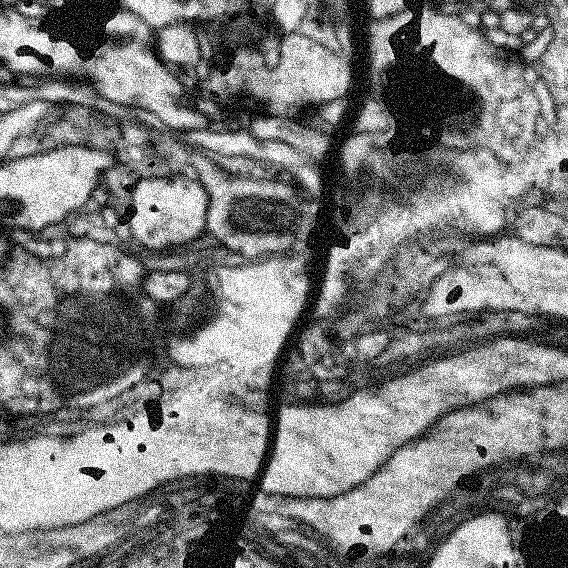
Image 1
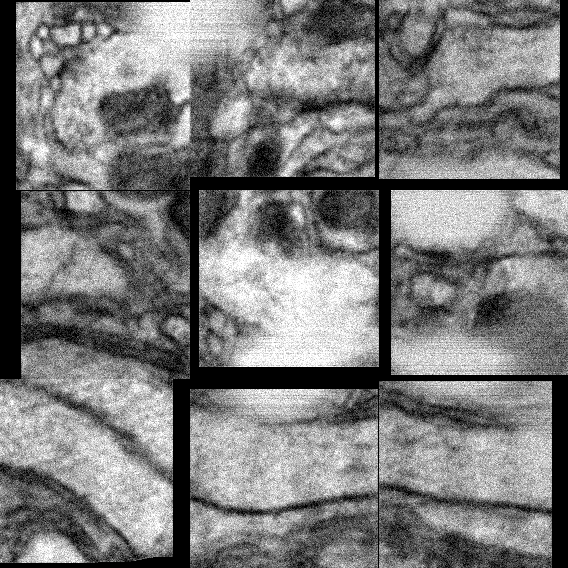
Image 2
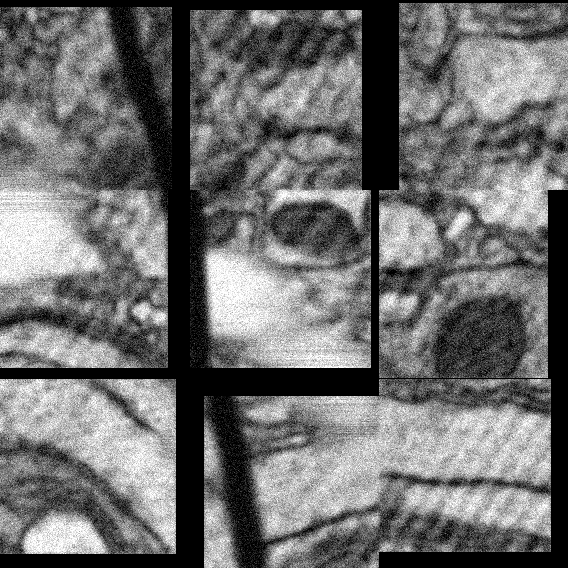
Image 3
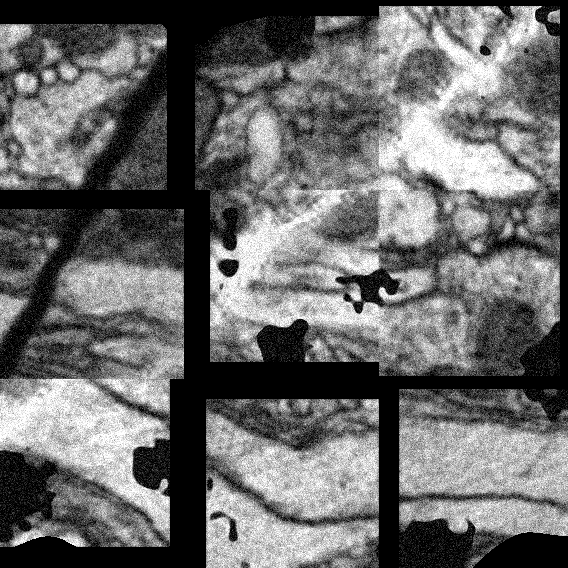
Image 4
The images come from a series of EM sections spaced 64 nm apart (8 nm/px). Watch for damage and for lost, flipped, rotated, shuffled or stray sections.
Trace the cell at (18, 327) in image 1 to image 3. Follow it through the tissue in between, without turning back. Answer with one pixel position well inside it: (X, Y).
(498, 334)

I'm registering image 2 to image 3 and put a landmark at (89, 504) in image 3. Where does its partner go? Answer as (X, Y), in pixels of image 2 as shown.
(71, 528)

